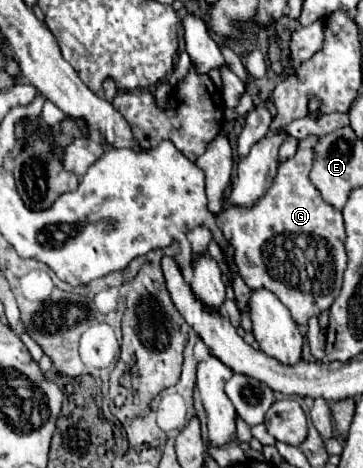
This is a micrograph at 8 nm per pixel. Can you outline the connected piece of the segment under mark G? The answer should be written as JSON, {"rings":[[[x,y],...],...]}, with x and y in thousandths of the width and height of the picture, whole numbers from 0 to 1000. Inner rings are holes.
{"rings":[[[848,291],[843,299],[826,299],[821,303],[821,325],[810,338],[788,342],[782,350],[766,355],[766,372],[744,397],[744,406],[733,406],[733,415],[722,423],[711,423],[711,432],[700,432],[700,440],[628,440],[623,449],[612,449],[601,462],[595,462],[595,474],[601,474],[601,487],[612,491],[623,517],[639,526],[645,534],[645,560],[656,568],[656,581],[661,590],[672,594],[672,603],[683,607],[683,615],[738,615],[744,624],[755,624],[766,632],[766,641],[804,667],[804,679],[815,692],[843,692],[854,675],[876,675],[887,662],[909,658],[915,645],[926,641],[926,632],[937,628],[937,615],[942,615],[942,585],[953,577],[953,538],[948,538],[948,509],[953,509],[953,496],[948,496],[948,474],[942,474],[942,457],[931,449],[920,449],[915,440],[904,440],[887,423],[882,423],[882,410],[860,397],[860,389],[848,385],[848,372],[854,372],[854,359],[860,359],[860,312],[871,308],[871,291]]]}

